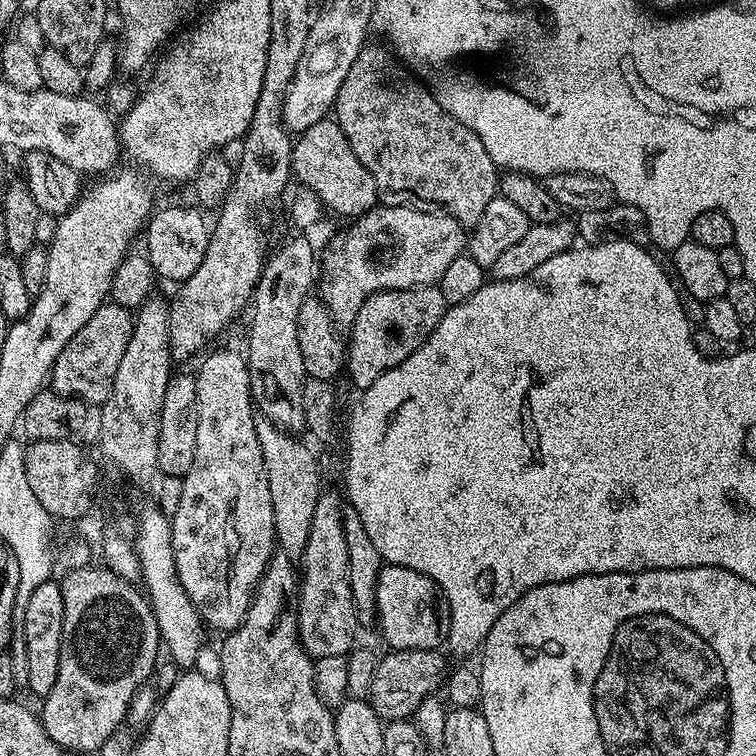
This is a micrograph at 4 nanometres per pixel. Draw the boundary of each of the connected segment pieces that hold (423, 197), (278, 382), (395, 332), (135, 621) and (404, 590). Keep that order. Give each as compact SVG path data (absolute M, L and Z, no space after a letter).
M365 43L364 49L354 58L334 109L334 119L342 126L350 150L358 154L358 162L370 170L376 183L379 203L393 208L417 208L423 212L438 212L465 226L474 226L482 218L482 210L498 195L498 169L486 154L482 138L474 134L458 118L454 118L436 101L431 88L402 63L391 47L383 43Z
M296 234L276 253L267 257L260 280L256 283L254 299L250 304L252 326L248 330L246 359L250 374L253 405L272 424L293 434L306 429L304 409L304 359L298 342L298 310L313 291L318 280L318 252L312 249L307 235Z
M436 286L379 292L368 299L350 326L352 344L350 340L350 351L346 356L346 372L352 375L357 389L370 387L386 374L386 370L394 370L394 366L406 362L406 358L410 358L410 354L430 338L449 307Z
M89 566L87 568L79 568L73 572L67 573L60 584L62 590L62 600L64 602L64 617L62 618L62 650L60 651L60 661L58 662L58 682L54 682L54 690L50 690L48 696L43 697L42 704L44 709L39 709L38 715L44 722L44 729L50 734L50 738L61 749L68 750L73 748L76 752L95 753L96 749L103 746L108 740L113 739L117 735L116 732L128 718L128 710L130 702L134 698L134 694L142 687L149 683L148 675L156 668L156 659L159 658L160 652L162 656L162 641L160 639L160 631L158 630L158 618L154 614L152 605L149 603L149 597L145 595L137 585L131 580L124 580L107 566Z
M385 563L378 574L376 587L376 619L389 649L439 649L445 643L450 617L440 591L426 574L406 566Z

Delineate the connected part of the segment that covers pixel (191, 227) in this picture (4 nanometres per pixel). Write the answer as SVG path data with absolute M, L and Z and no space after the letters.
M172 204L169 208L157 207L148 218L142 233L143 251L148 257L150 266L154 266L157 277L161 281L176 280L183 282L202 266L202 258L206 258L206 246L210 231L209 221L204 221L205 213L199 207L183 208L180 204Z

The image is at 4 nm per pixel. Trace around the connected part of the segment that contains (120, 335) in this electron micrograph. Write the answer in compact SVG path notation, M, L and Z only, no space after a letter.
M103 304L93 318L74 334L74 338L66 344L66 349L55 360L50 377L51 389L64 395L79 396L85 403L94 406L103 405L108 399L114 376L132 337L133 319L133 313L120 304Z

